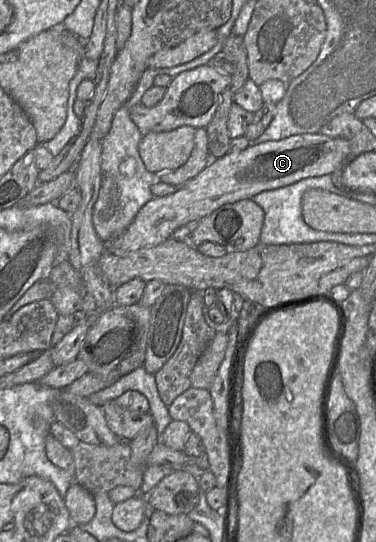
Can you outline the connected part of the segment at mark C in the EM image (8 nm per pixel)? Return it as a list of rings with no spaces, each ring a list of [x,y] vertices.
[[[320,132],[303,133],[277,141],[251,144],[242,151],[228,152],[221,158],[211,159],[209,164],[194,178],[187,181],[170,195],[153,197],[137,213],[127,229],[117,237],[105,243],[110,252],[125,255],[144,247],[151,247],[171,238],[174,232],[191,221],[200,221],[219,207],[242,199],[251,199],[254,195],[271,189],[293,184],[307,177],[332,174],[341,164],[347,164],[349,142],[339,137],[330,137]]]

